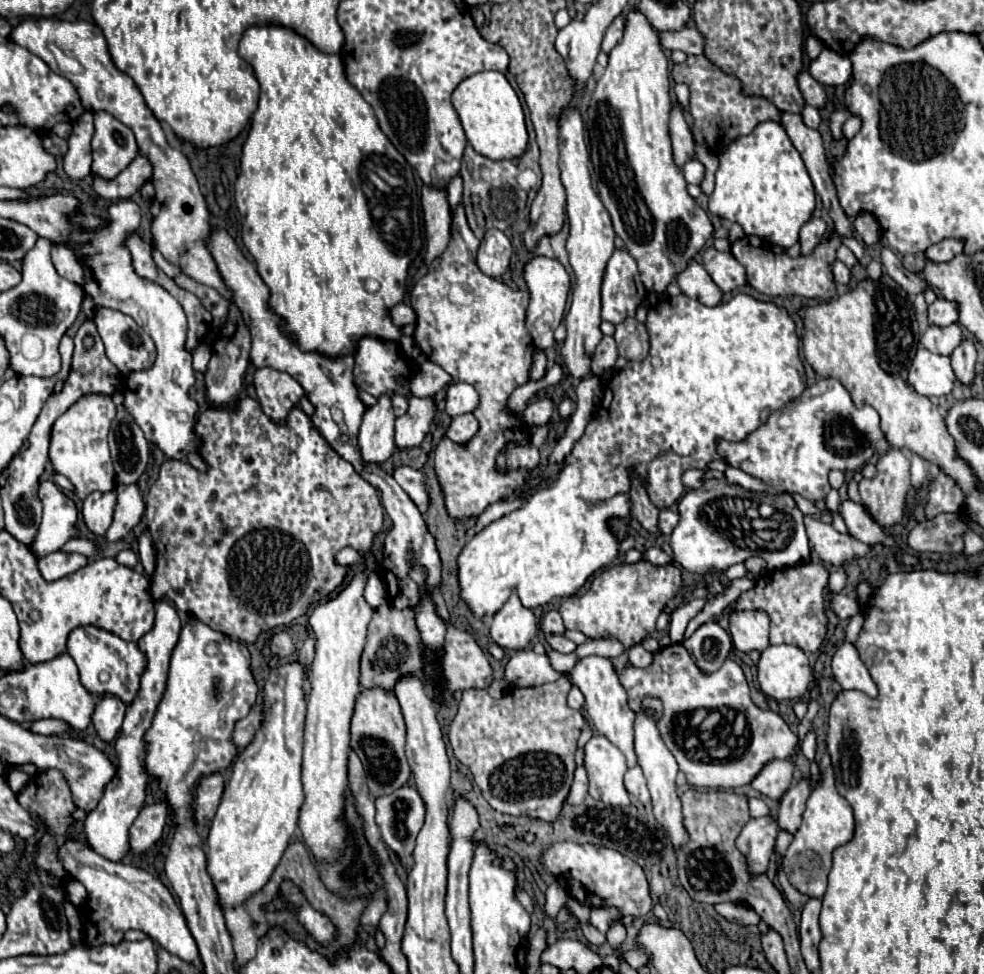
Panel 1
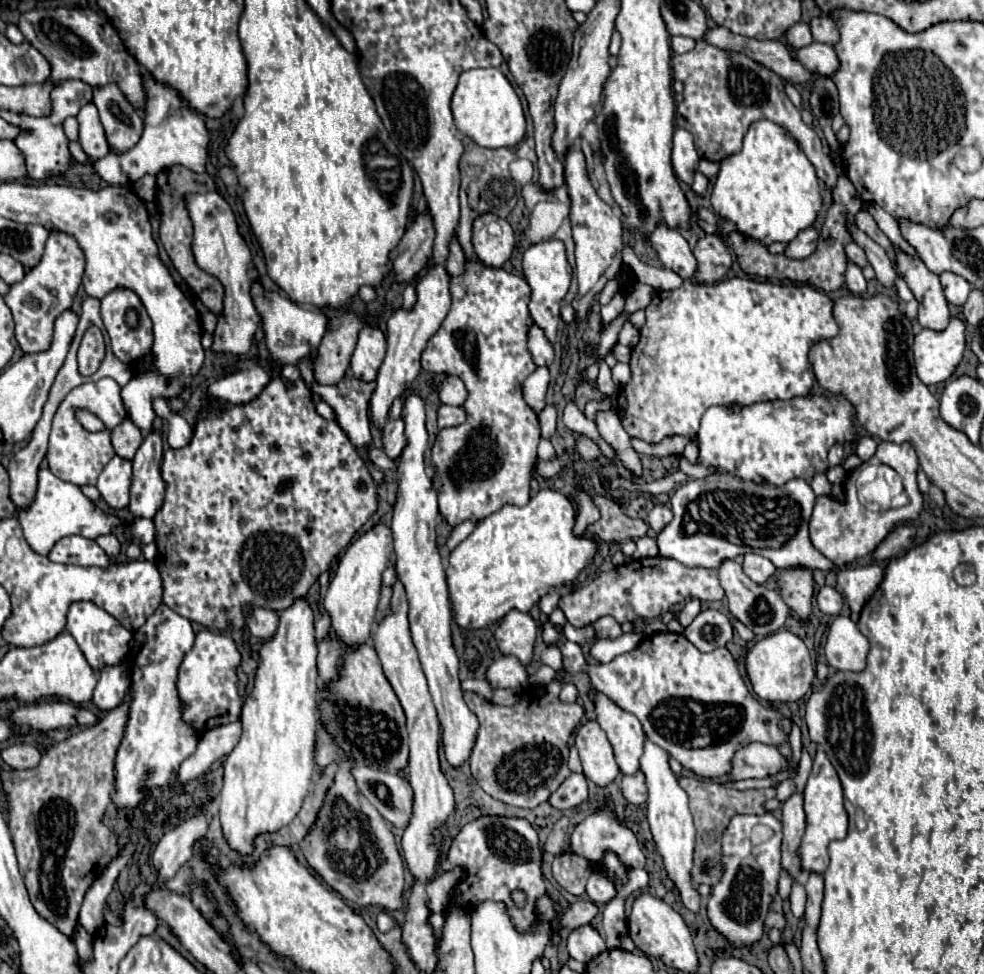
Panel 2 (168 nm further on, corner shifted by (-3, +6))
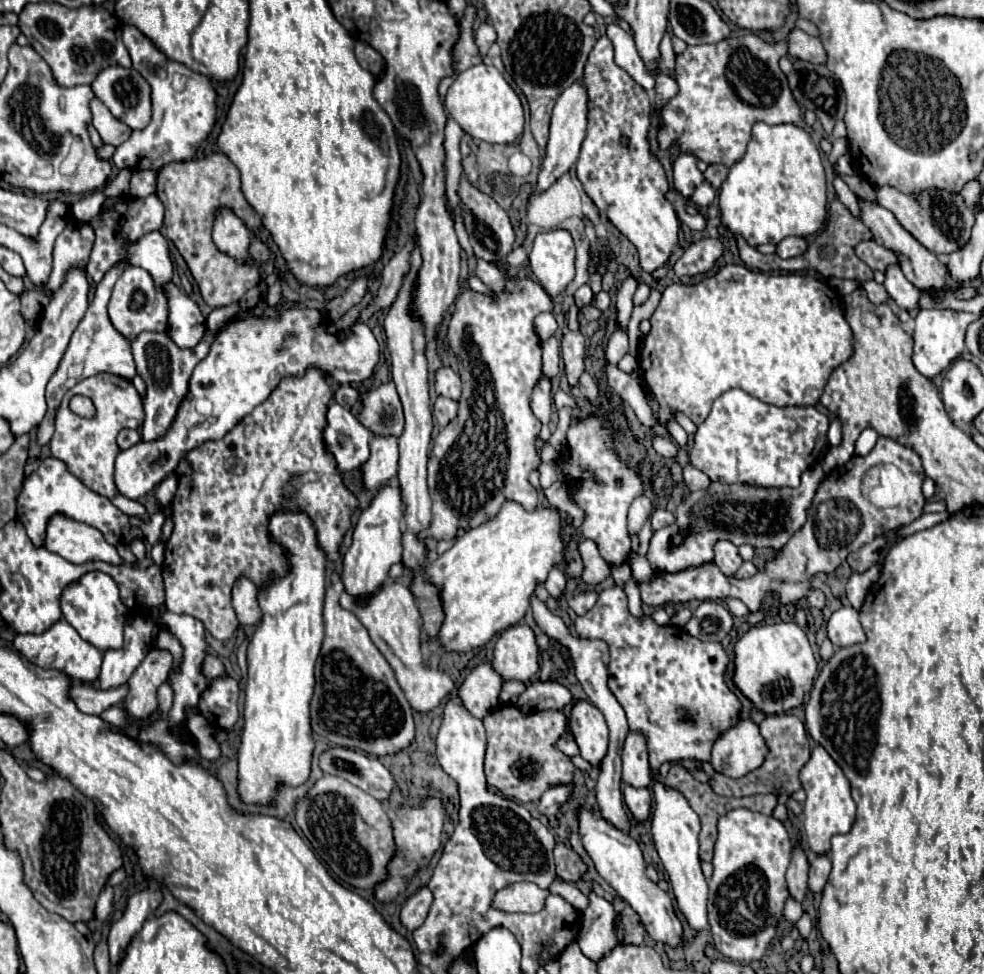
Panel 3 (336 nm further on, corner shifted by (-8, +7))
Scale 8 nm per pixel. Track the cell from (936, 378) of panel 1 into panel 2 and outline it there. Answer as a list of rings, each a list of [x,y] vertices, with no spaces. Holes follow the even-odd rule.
[[[950,317],[944,331],[920,329],[914,337],[914,365],[922,383],[936,385],[954,373],[966,347],[966,323]]]

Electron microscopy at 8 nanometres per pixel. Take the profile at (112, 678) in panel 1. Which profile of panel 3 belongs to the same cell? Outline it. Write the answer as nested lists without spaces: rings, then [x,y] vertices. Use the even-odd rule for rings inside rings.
[[[89,572],[81,578],[81,582],[67,586],[61,596],[61,610],[63,618],[79,632],[79,636],[89,644],[93,644],[97,650],[107,652],[121,648],[127,610],[119,600],[117,584],[107,574]]]

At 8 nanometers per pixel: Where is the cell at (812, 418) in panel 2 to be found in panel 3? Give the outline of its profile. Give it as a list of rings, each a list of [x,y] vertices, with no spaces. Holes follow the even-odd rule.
[[[729,390],[721,394],[713,406],[707,420],[699,426],[695,434],[693,450],[689,452],[691,464],[707,474],[711,480],[719,482],[745,482],[755,486],[799,486],[799,478],[805,470],[821,462],[825,450],[829,448],[827,440],[829,418],[815,406],[773,406],[765,404],[759,398],[743,392],[743,390]]]

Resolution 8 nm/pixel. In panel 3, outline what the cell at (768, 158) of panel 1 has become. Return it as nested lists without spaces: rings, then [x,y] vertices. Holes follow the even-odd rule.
[[[757,122],[753,126],[753,138],[747,146],[745,156],[729,168],[727,180],[719,190],[719,210],[721,222],[733,232],[741,234],[749,246],[759,244],[779,244],[787,236],[811,236],[815,234],[823,222],[827,208],[827,186],[825,186],[825,170],[821,164],[821,154],[813,144],[811,136],[793,124],[777,124],[769,126],[765,122]]]

